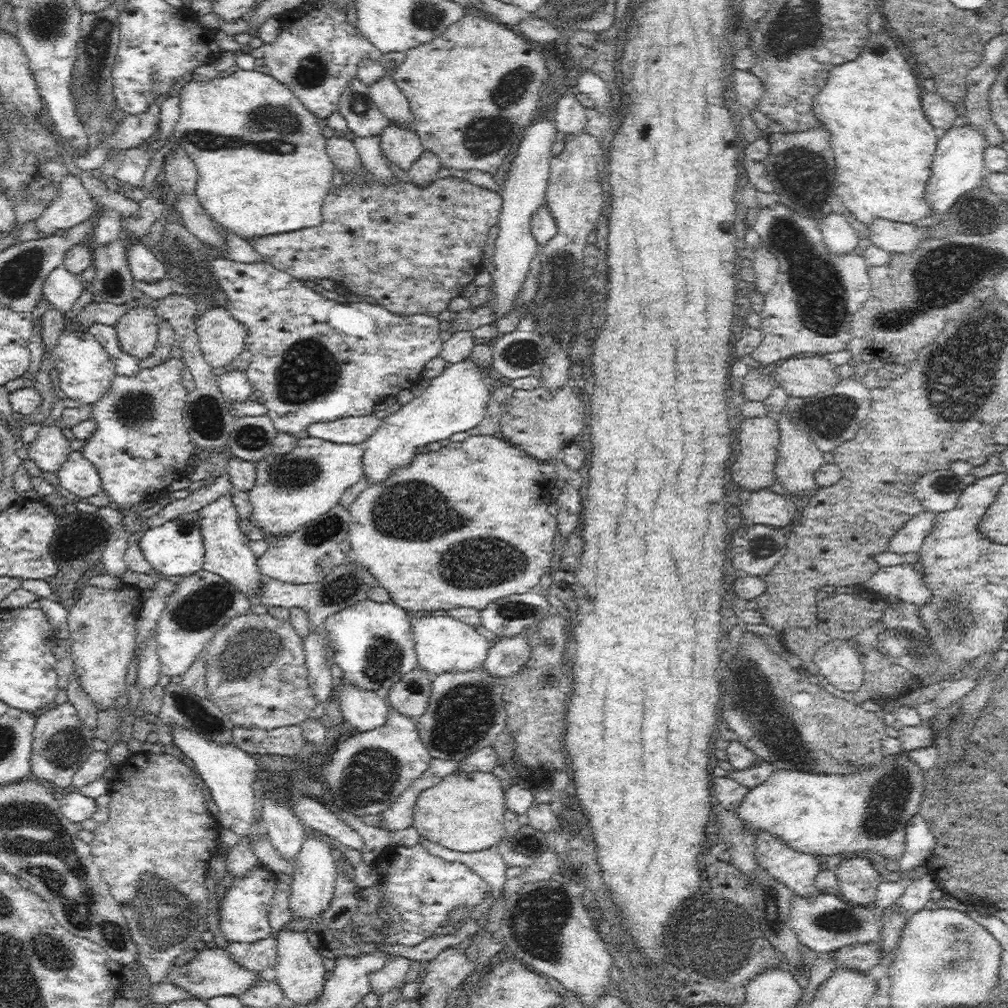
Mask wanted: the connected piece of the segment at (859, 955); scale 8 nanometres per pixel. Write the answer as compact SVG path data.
M879 942L854 943L830 952L830 955L835 956L837 965L862 972L876 966L881 960Z

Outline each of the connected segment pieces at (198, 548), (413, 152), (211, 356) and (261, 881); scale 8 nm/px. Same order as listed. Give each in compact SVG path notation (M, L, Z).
M198 512L180 514L162 526L144 531L144 536L139 539L140 549L146 561L160 574L187 577L202 569L205 547Z
M389 124L381 132L380 147L388 159L388 165L398 165L405 172L425 151L413 127L395 126L395 124Z
M216 305L209 307L196 325L200 352L212 368L226 366L245 349L244 338L247 330L245 325L233 320L224 307Z
M256 865L244 876L235 878L227 891L219 892L219 924L229 942L258 942L272 934L269 923L271 900L276 892L277 874Z

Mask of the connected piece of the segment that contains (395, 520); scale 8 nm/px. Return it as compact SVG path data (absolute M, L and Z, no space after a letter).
M476 435L463 437L461 442L447 441L443 443L442 447L438 451L429 451L428 453L424 454L415 454L414 458L412 458L412 462L410 462L408 466L400 466L400 468L395 469L394 472L392 472L392 474L390 474L390 476L388 476L384 482L380 482L380 484L369 484L368 488L366 488L366 490L362 490L362 492L360 492L360 494L356 497L356 500L350 504L348 509L351 515L351 522L346 540L350 542L352 547L351 557L356 560L356 562L360 562L363 566L366 566L367 570L370 570L370 573L372 573L376 578L376 581L379 582L381 590L386 591L391 595L391 603L401 606L406 610L424 612L425 610L432 611L440 609L451 611L452 609L456 609L458 607L482 610L485 609L486 606L490 605L490 602L497 601L498 598L505 598L506 596L510 596L510 594L525 594L527 591L532 590L540 583L542 576L544 576L544 573L553 566L558 556L559 527L557 526L557 519L554 518L550 512L548 512L548 498L546 498L548 490L553 490L553 488L548 488L548 482L542 478L542 474L540 474L540 463L541 460L526 454L518 447L511 445L505 438L498 439L497 437L494 437L494 435Z

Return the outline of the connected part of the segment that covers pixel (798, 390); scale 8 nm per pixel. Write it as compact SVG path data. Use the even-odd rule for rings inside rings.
M821 356L790 357L775 370L776 384L788 392L789 397L806 398L834 388L840 379L836 366Z

